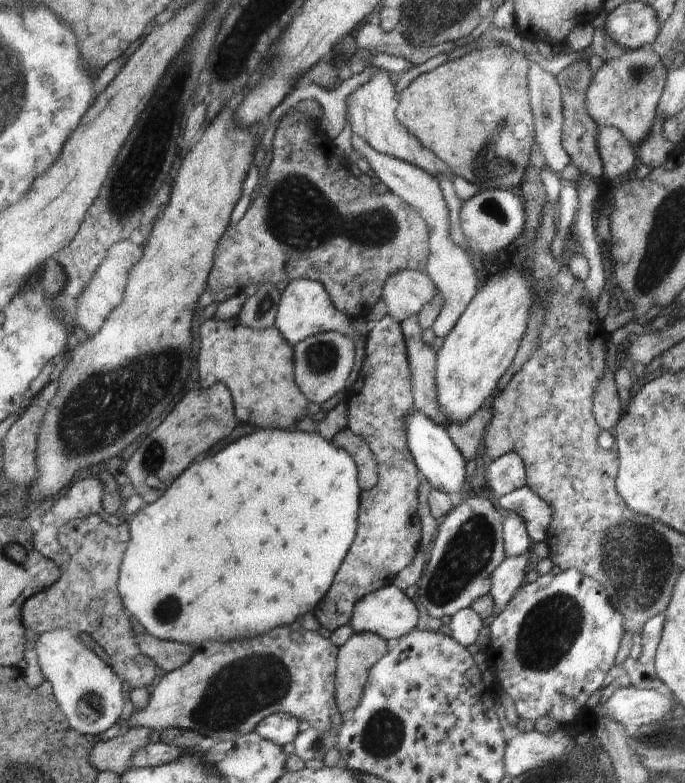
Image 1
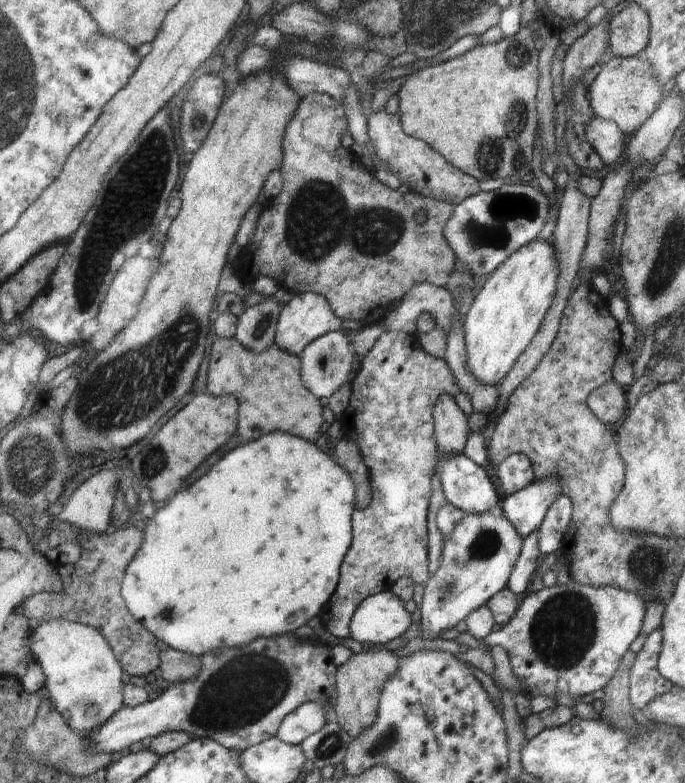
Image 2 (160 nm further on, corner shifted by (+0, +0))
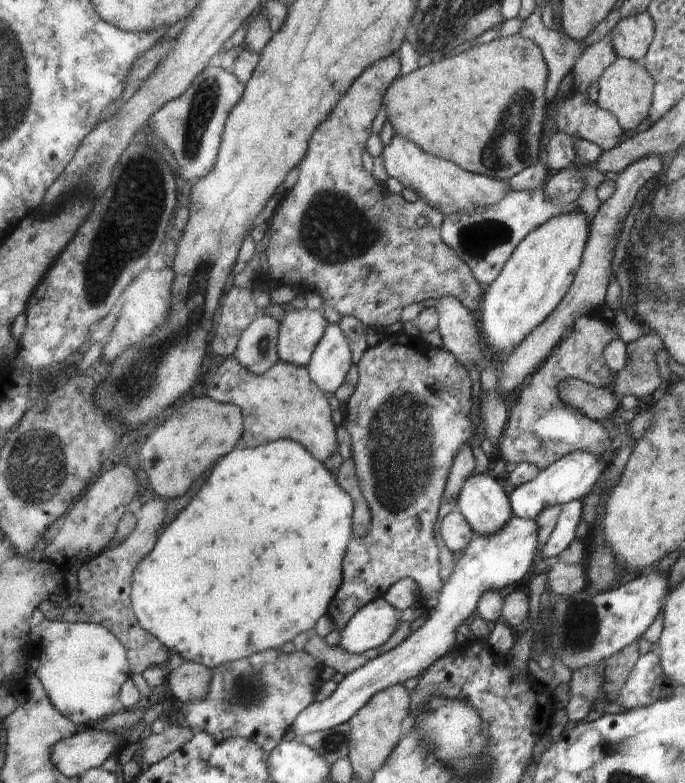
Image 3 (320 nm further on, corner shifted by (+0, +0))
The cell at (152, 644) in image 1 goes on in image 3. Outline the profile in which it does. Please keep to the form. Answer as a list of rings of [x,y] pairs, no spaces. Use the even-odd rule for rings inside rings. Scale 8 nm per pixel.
[[[184,661],[167,676],[177,703],[193,703],[206,698],[213,674],[202,663]]]

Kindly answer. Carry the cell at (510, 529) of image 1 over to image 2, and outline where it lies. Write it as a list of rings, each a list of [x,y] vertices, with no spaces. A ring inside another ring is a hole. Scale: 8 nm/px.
[[[546,477],[531,482],[500,502],[506,518],[517,528],[523,538],[539,528],[548,509],[561,495],[563,480],[560,477]]]

